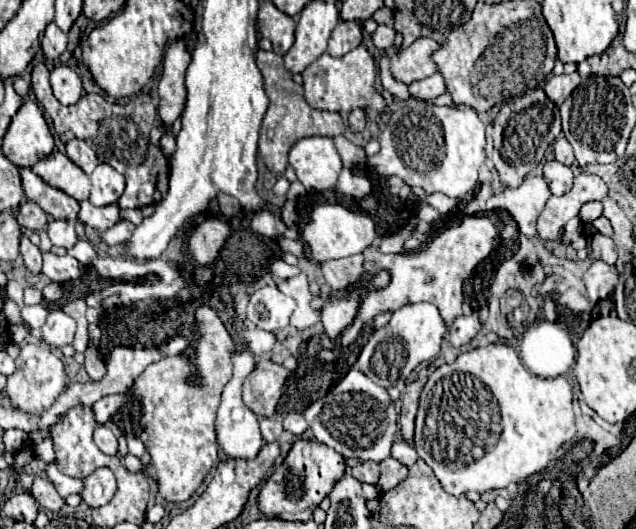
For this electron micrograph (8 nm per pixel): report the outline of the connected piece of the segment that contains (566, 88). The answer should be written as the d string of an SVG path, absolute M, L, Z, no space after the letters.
M574 71L574 73L570 73L570 75L560 75L560 77L550 77L548 81L546 81L546 85L544 85L544 93L546 93L546 97L556 105L556 107L560 107L564 101L566 101L566 97L578 87L578 83L580 83L582 79L580 79L580 75Z

